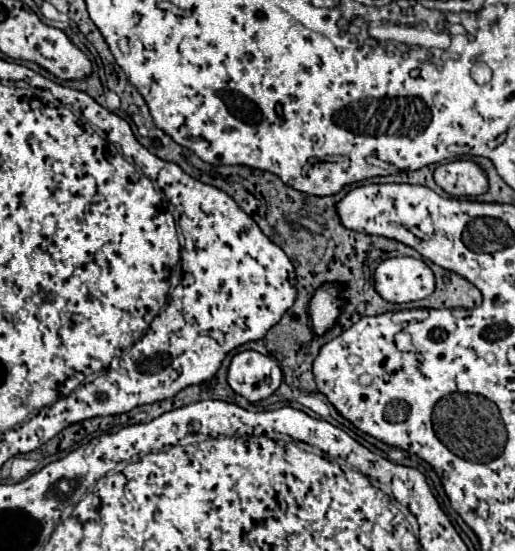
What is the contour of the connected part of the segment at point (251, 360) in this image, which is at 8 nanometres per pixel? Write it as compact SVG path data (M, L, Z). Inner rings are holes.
M240 351L228 369L230 387L248 401L270 397L282 383L282 370L274 359L258 351Z

